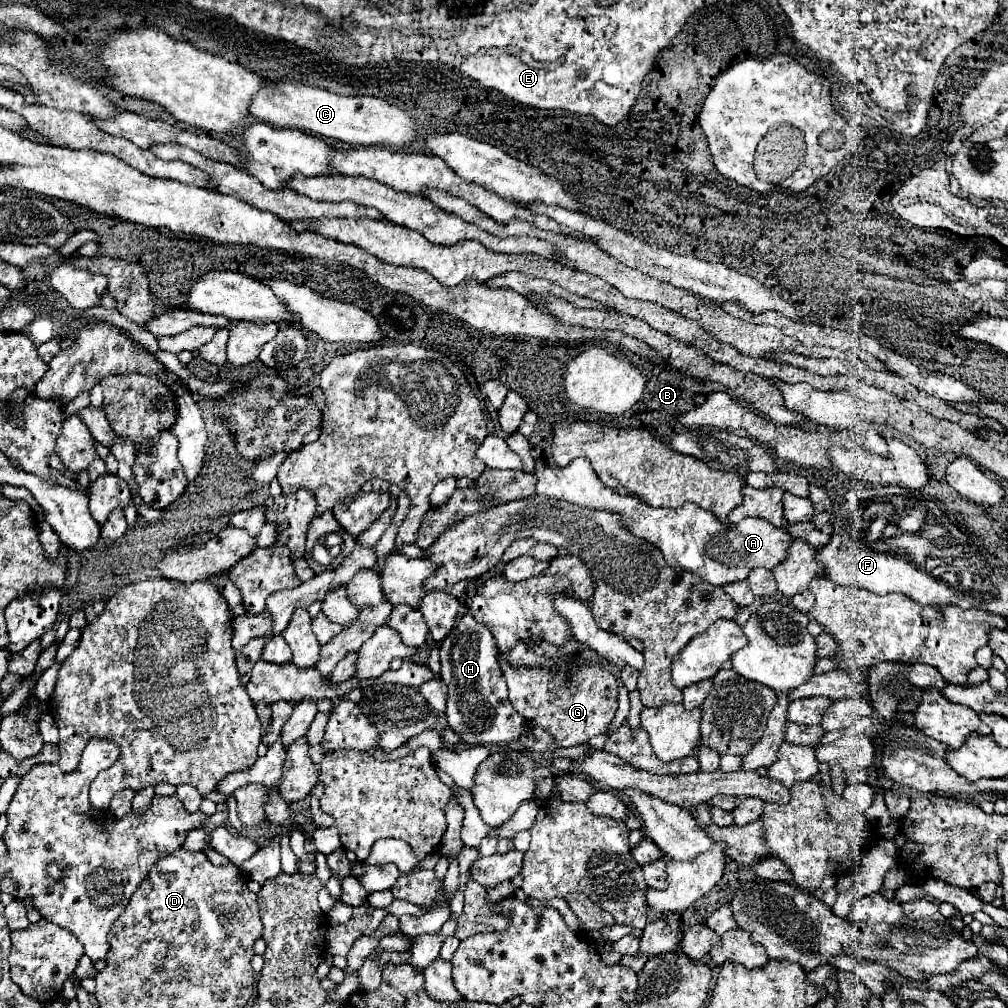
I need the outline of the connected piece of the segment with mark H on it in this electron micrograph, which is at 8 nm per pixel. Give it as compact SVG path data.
M465 614L441 644L441 678L449 686L447 722L463 746L509 744L519 740L525 732L525 720L509 702L497 652L499 650L491 632L471 614Z

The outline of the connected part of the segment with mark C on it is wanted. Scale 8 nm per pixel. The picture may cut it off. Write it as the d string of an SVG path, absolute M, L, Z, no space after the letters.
M275 84L275 88L261 88L253 98L251 114L277 128L299 128L307 134L335 138L351 146L385 146L399 150L421 140L417 122L387 100L373 96L339 96L305 84Z

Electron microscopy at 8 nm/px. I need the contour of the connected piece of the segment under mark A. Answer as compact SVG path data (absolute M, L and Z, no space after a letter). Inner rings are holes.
M575 458L575 462L567 466L549 466L545 462L537 462L533 470L537 478L537 494L573 502L591 510L609 510L619 516L623 526L653 544L661 550L665 562L671 568L689 570L699 574L705 582L713 586L723 586L729 582L745 580L751 568L763 566L773 568L787 556L787 546L793 540L785 528L775 528L763 518L745 518L739 524L725 526L711 512L695 506L683 504L681 508L653 508L639 498L629 494L619 494L617 490L605 486L599 476L591 470L587 458Z

